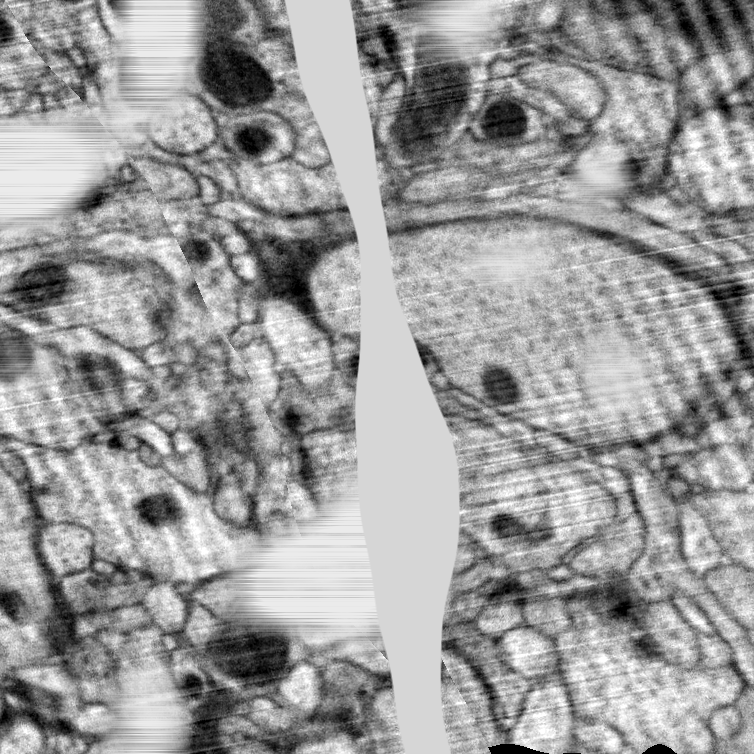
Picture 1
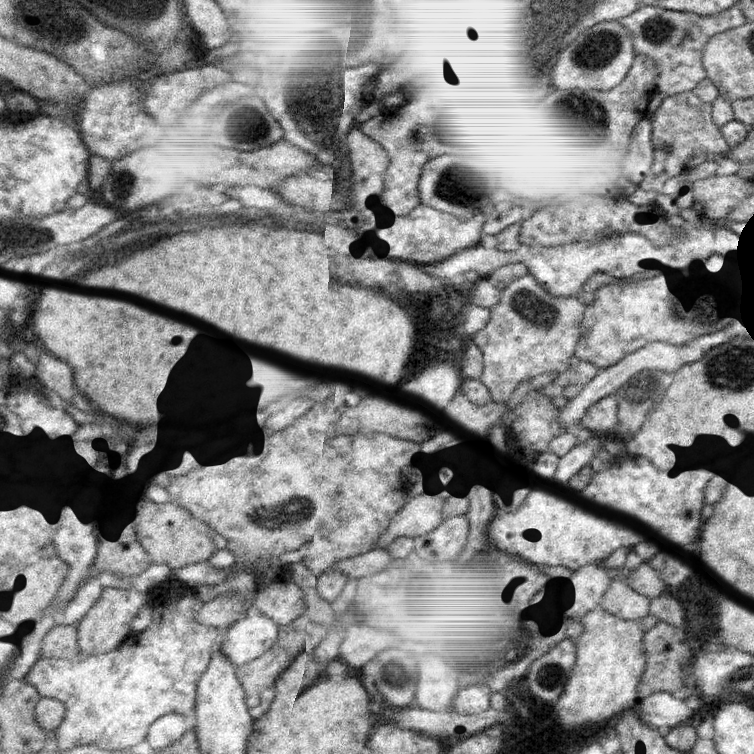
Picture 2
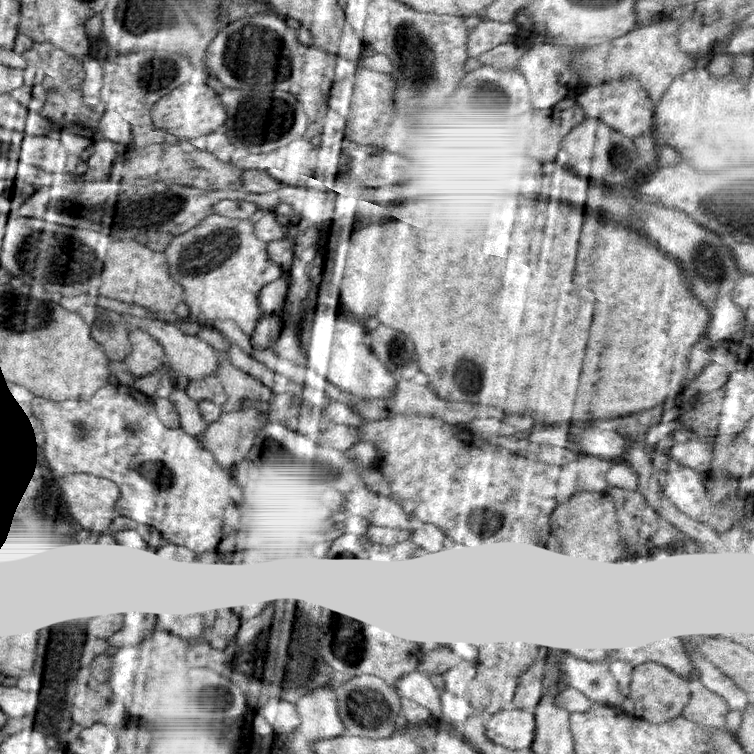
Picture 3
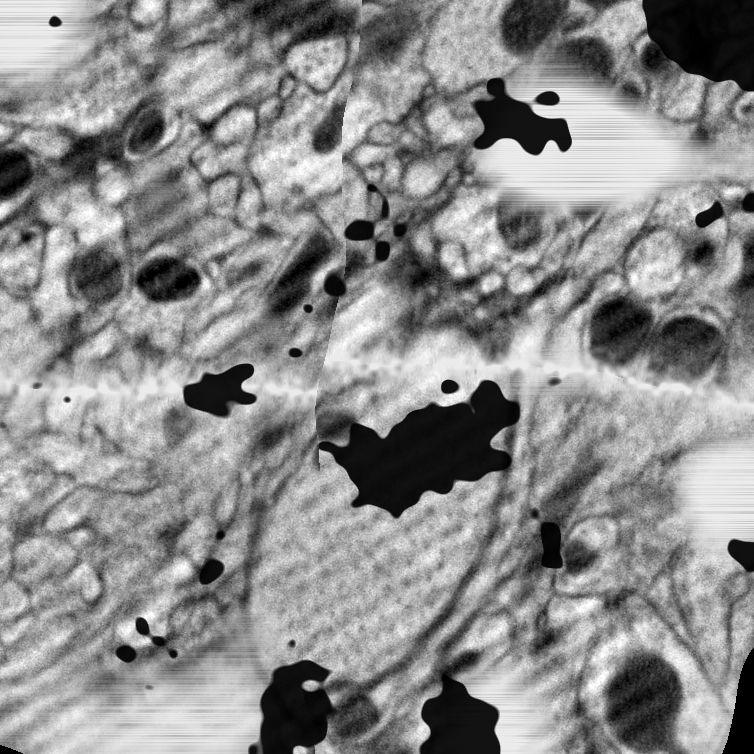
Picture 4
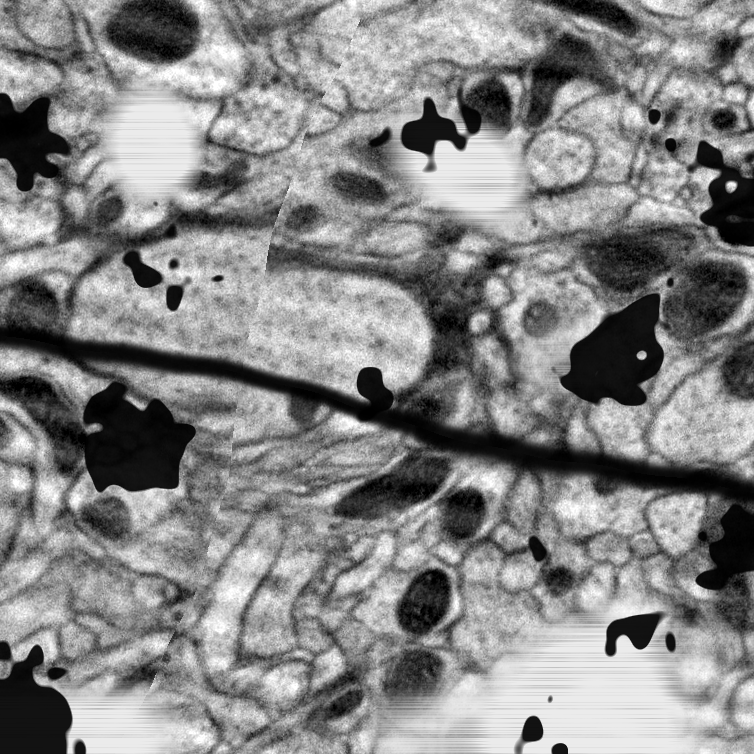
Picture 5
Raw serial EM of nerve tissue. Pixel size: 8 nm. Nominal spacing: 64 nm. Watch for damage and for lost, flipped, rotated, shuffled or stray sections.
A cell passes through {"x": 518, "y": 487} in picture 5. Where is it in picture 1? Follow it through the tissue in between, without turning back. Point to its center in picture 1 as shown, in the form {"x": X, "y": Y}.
{"x": 232, "y": 500}

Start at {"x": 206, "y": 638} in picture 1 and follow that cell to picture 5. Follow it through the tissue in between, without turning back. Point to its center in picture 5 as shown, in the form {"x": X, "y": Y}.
{"x": 566, "y": 566}

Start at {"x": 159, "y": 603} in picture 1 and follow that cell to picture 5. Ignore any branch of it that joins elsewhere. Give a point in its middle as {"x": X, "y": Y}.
{"x": 593, "y": 596}

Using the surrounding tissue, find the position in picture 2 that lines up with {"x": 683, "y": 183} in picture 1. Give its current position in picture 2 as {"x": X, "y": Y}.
{"x": 72, "y": 193}

